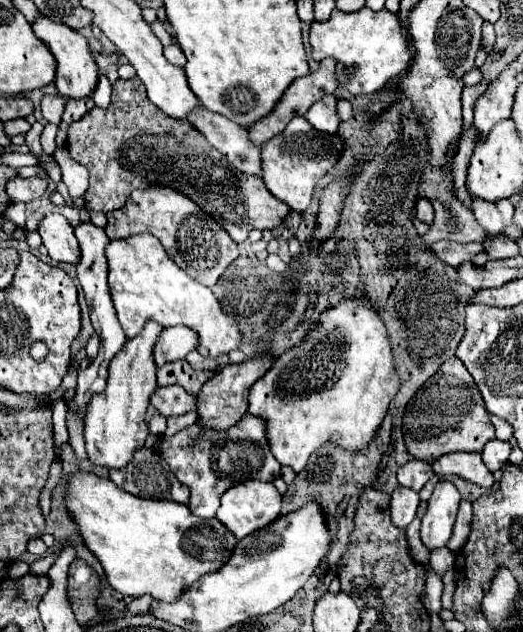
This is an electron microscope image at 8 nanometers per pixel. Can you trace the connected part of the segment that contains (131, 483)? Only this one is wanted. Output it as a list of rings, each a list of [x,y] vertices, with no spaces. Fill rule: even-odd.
[[[140,448],[126,468],[110,470],[110,480],[118,488],[140,498],[174,500],[186,504],[190,496],[190,490],[174,478],[160,454],[146,448]]]

